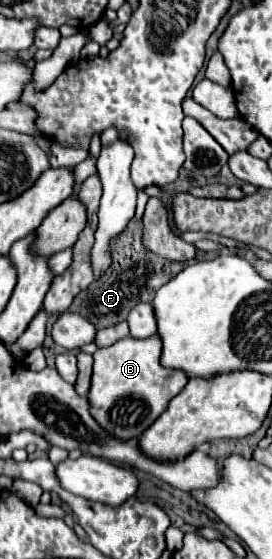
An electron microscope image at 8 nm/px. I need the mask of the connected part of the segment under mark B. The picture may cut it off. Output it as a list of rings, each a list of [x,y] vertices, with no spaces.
[[[156,334],[150,338],[126,336],[114,342],[114,346],[100,348],[94,354],[94,372],[92,372],[92,386],[90,386],[88,400],[92,404],[90,408],[92,416],[98,420],[98,424],[104,430],[116,434],[122,440],[136,438],[166,410],[168,402],[184,390],[188,382],[186,374],[182,374],[182,370],[164,370],[164,366],[160,364],[160,354],[162,354],[162,340]]]

